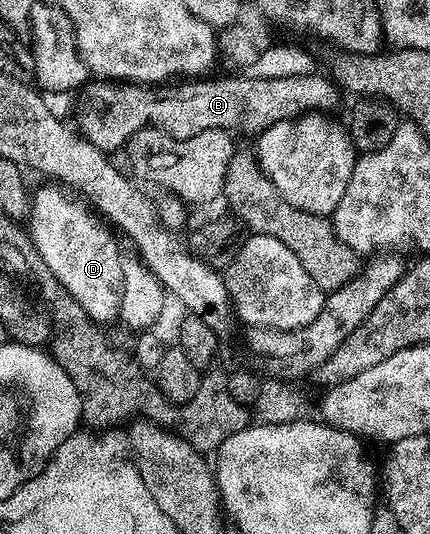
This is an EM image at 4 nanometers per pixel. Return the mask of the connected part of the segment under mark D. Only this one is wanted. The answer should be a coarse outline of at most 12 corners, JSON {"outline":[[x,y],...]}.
{"outline":[[64,186],[32,192],[29,236],[94,323],[120,313],[114,232]]}

